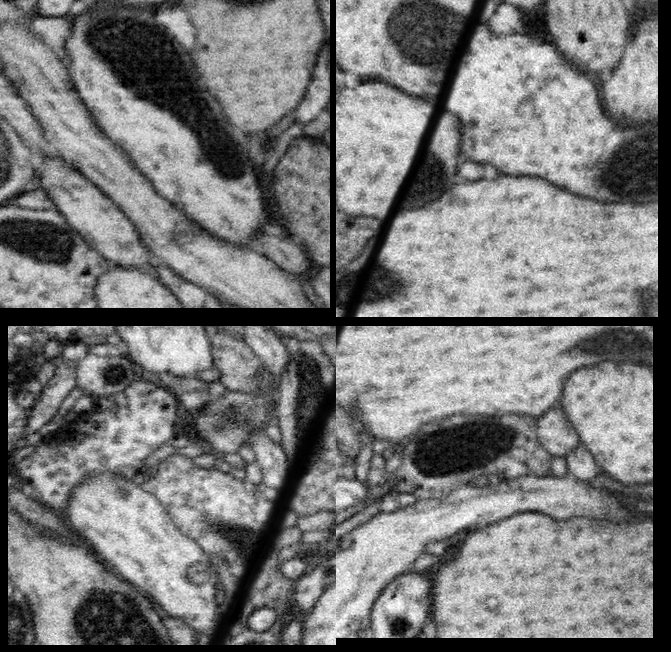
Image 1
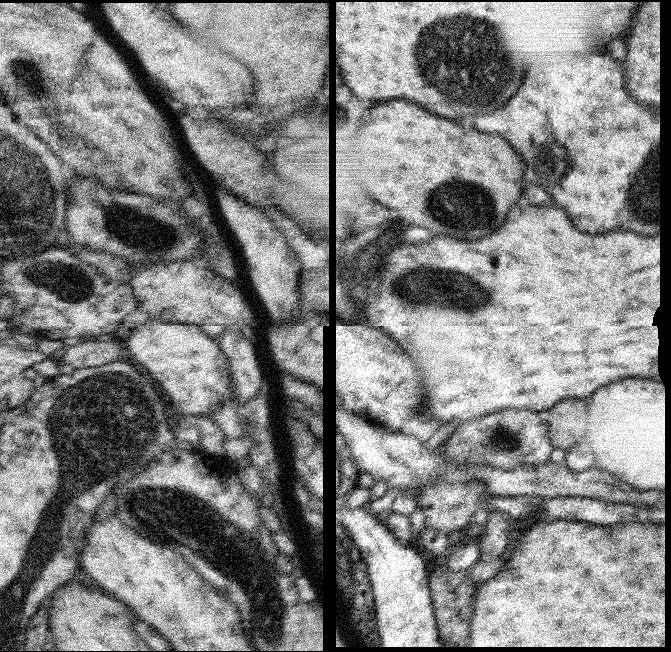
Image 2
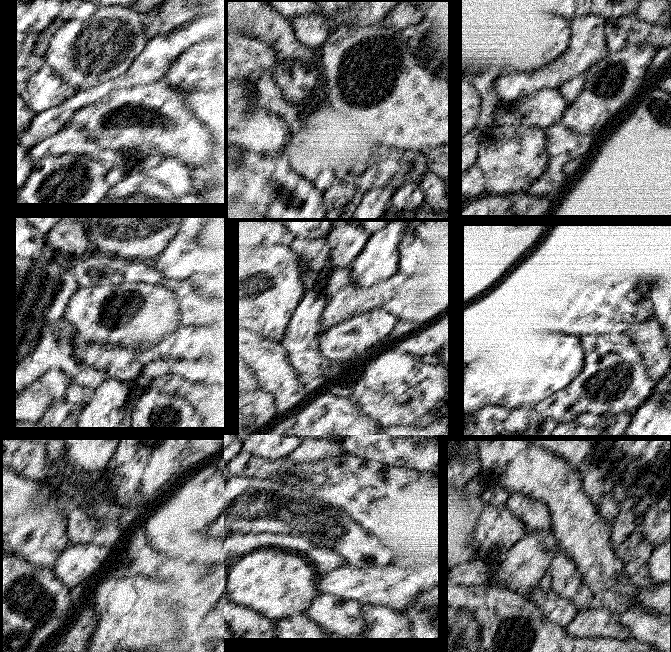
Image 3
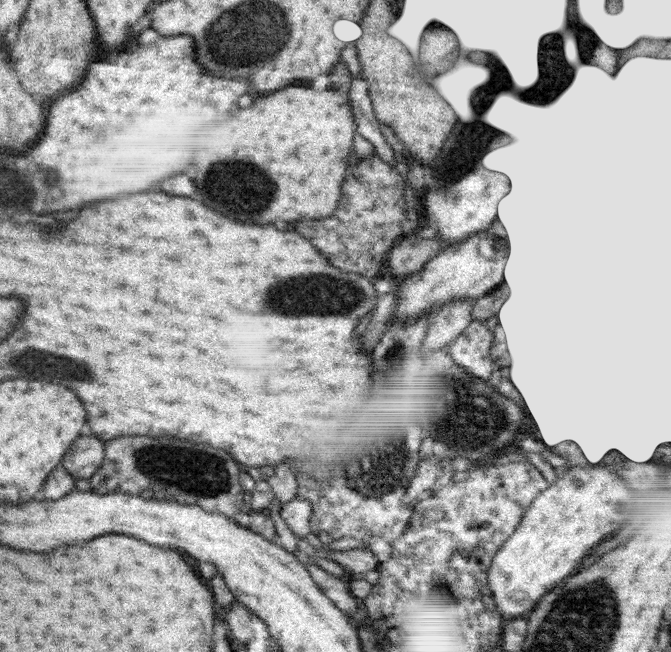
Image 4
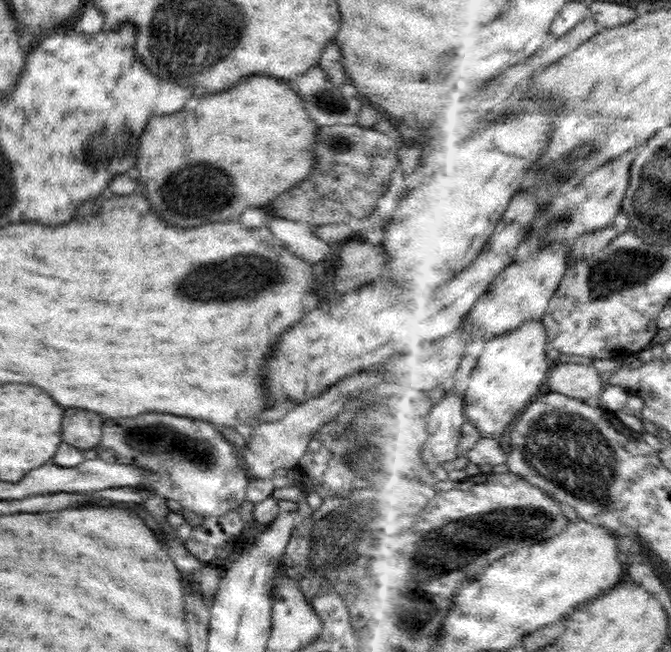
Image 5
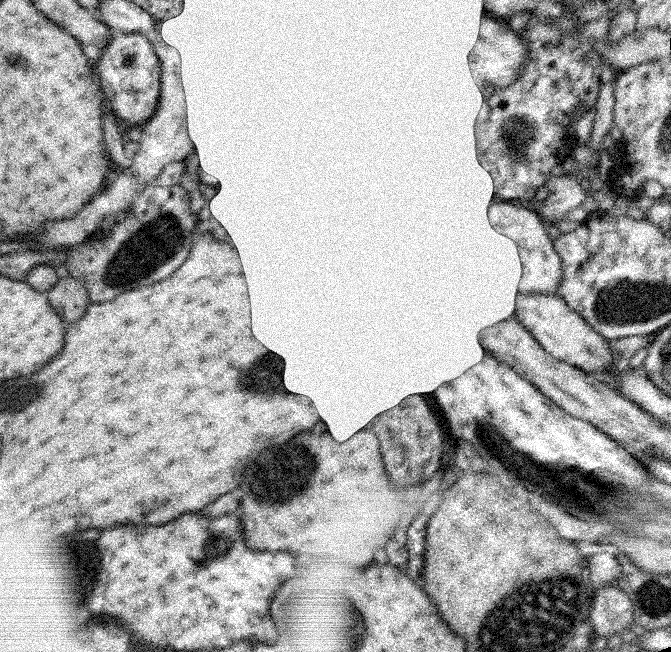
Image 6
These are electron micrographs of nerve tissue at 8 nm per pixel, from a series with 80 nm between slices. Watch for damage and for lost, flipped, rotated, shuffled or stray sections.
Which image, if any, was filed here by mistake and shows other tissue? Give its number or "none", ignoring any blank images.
3

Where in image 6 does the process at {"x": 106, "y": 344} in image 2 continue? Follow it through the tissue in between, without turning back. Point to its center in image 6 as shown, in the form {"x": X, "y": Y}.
{"x": 558, "y": 196}

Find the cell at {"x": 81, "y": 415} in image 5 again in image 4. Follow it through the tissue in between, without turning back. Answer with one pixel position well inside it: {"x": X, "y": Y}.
{"x": 83, "y": 455}

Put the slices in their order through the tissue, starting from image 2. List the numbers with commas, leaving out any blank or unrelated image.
2, 5, 6, 1, 4

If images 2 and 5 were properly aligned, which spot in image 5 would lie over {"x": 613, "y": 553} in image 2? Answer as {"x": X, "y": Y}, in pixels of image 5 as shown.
{"x": 42, "y": 536}

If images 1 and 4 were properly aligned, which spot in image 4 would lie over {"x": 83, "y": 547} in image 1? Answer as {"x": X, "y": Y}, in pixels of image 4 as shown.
{"x": 605, "y": 550}

